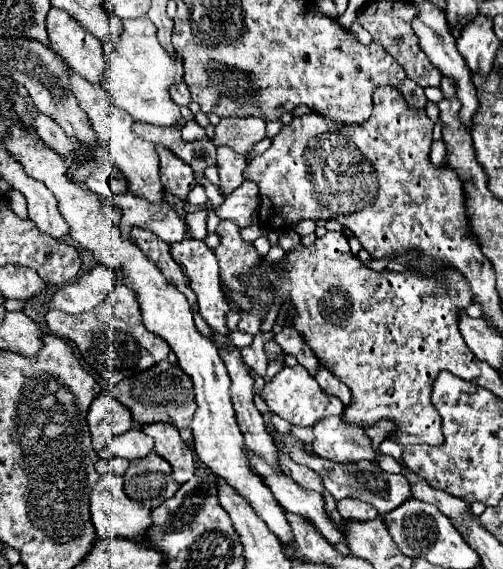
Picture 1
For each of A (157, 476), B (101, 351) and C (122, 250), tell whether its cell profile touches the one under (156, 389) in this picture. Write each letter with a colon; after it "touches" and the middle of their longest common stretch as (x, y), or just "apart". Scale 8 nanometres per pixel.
A: apart
B: touches (138, 371)
C: touches (194, 399)

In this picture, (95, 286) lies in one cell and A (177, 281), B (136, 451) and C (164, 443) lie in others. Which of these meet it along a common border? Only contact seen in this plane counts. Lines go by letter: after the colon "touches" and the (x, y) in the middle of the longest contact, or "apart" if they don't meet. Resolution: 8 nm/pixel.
A: apart
B: apart
C: apart

